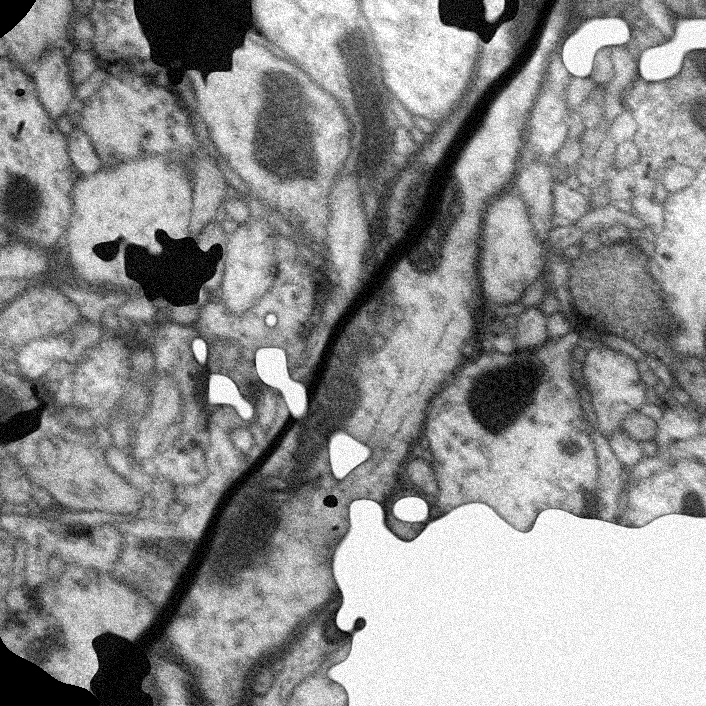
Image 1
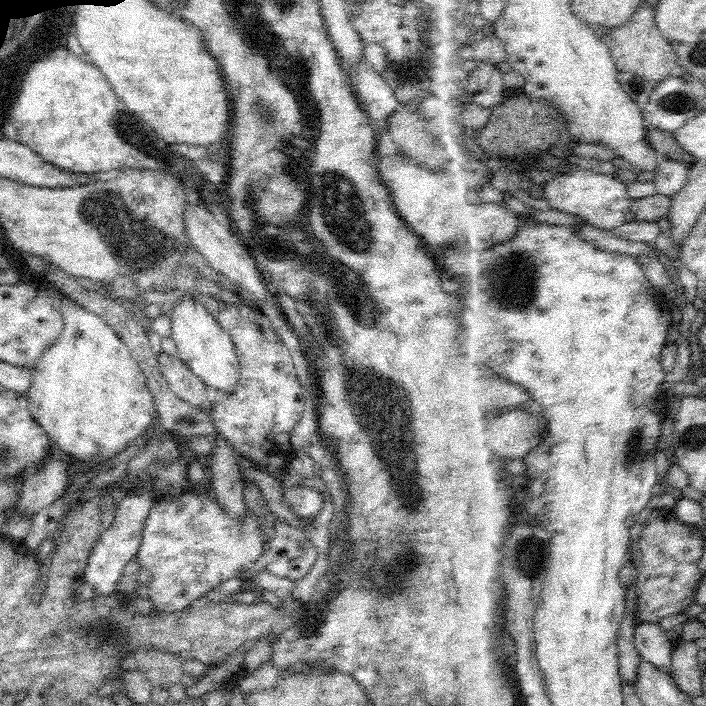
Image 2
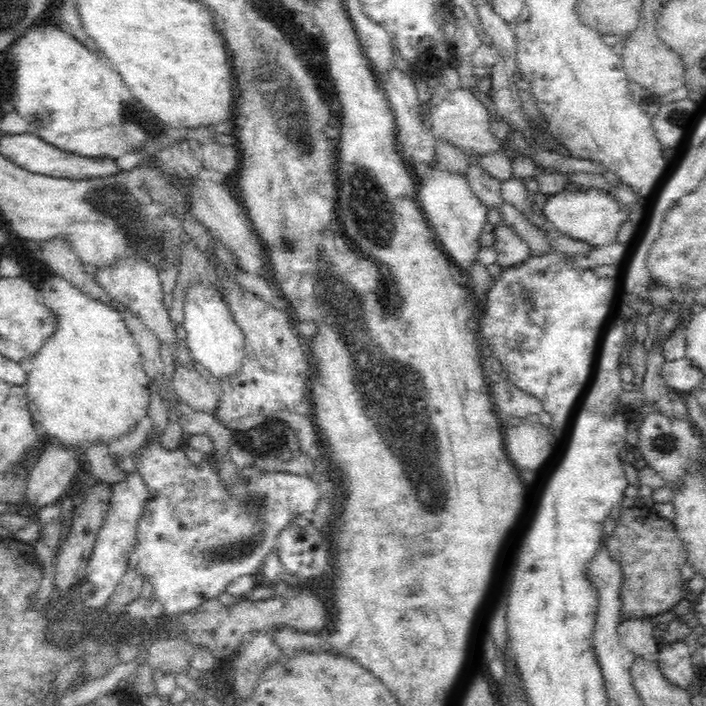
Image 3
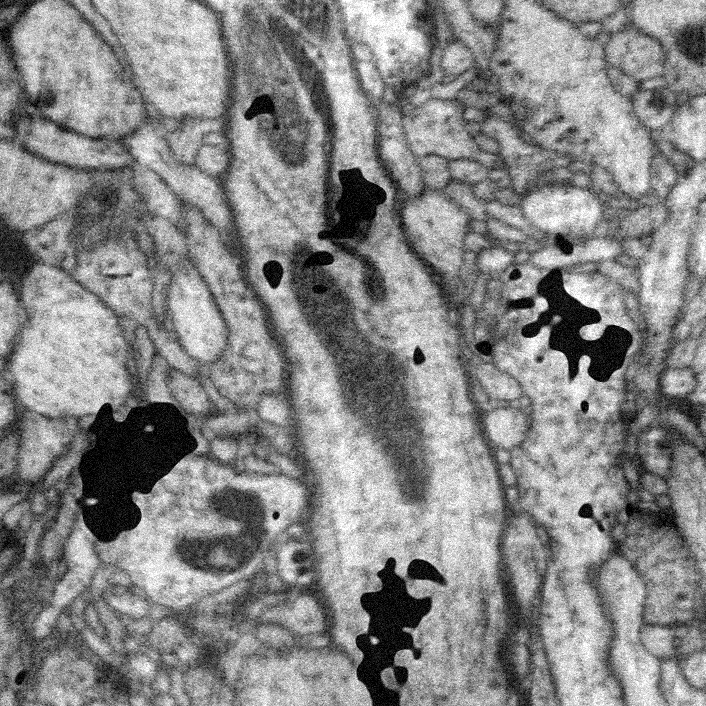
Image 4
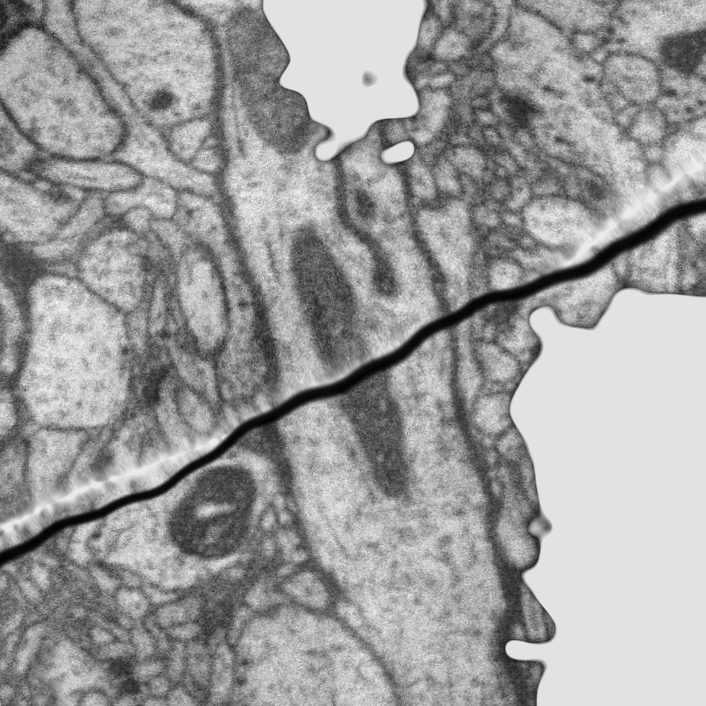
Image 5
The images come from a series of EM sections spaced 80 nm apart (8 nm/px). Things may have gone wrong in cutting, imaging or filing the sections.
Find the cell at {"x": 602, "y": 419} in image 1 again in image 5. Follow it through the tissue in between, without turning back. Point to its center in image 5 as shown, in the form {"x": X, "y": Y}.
{"x": 556, "y": 221}

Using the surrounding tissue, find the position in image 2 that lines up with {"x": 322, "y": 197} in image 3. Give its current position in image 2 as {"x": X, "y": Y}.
{"x": 300, "y": 203}

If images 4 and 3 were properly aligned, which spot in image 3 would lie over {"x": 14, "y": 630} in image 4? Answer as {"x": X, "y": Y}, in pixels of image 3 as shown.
{"x": 35, "y": 646}

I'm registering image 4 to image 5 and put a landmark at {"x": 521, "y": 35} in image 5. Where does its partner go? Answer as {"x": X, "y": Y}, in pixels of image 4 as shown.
{"x": 525, "y": 37}

